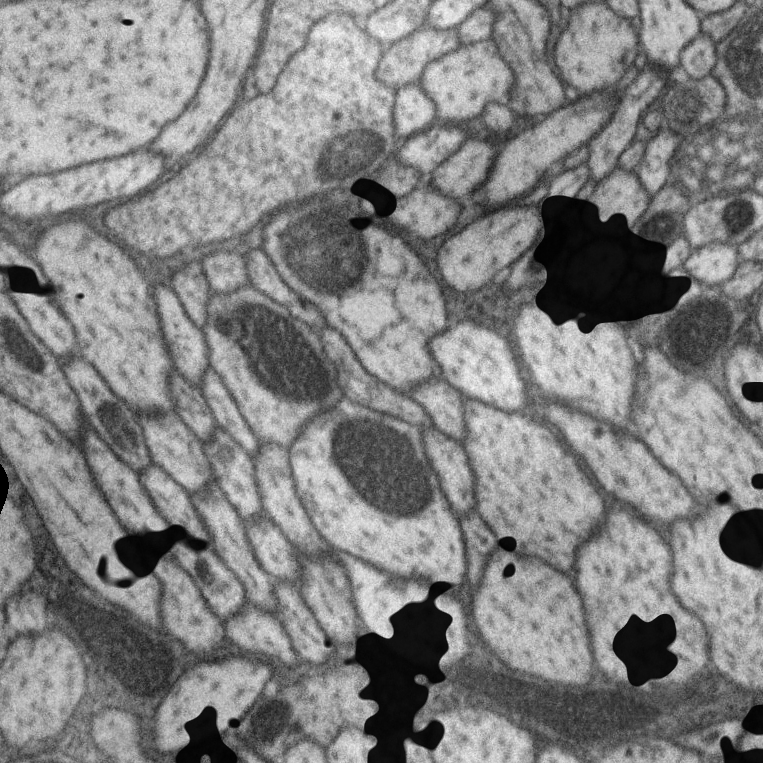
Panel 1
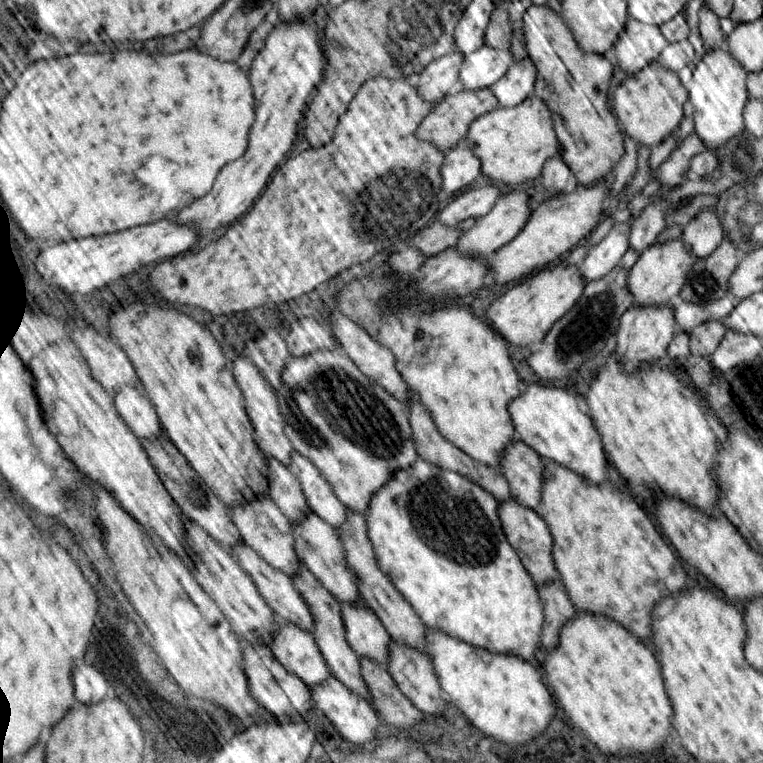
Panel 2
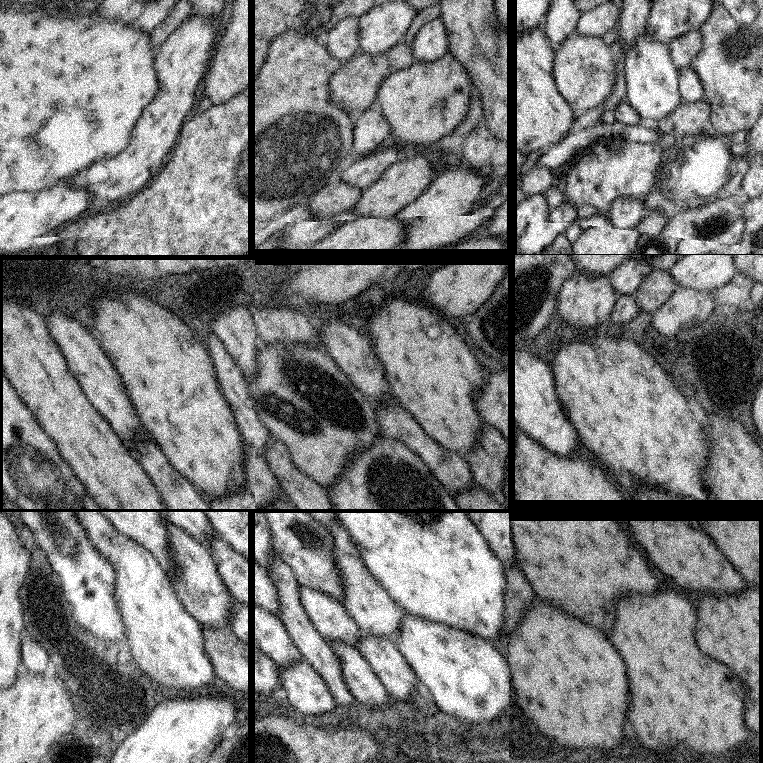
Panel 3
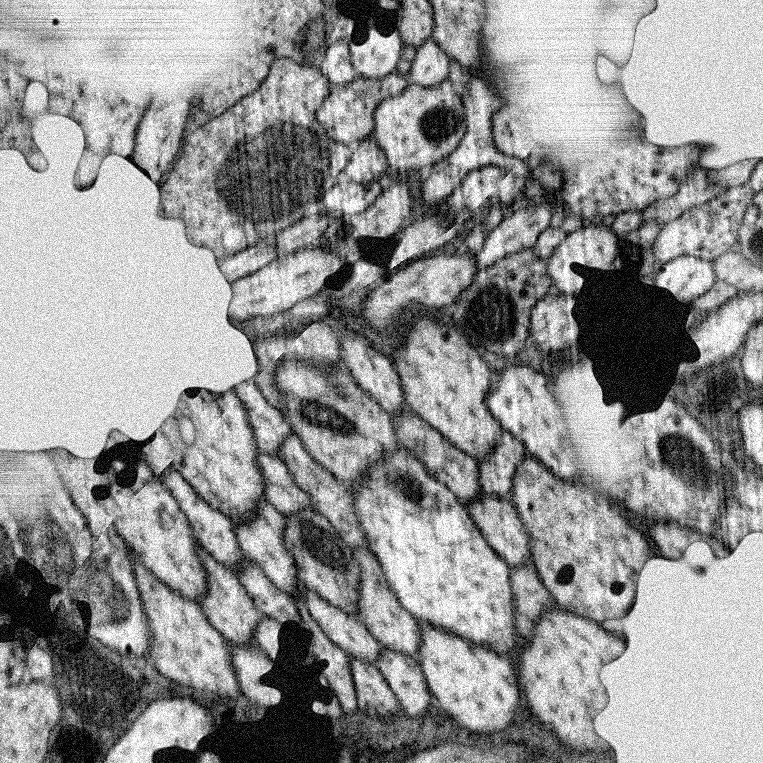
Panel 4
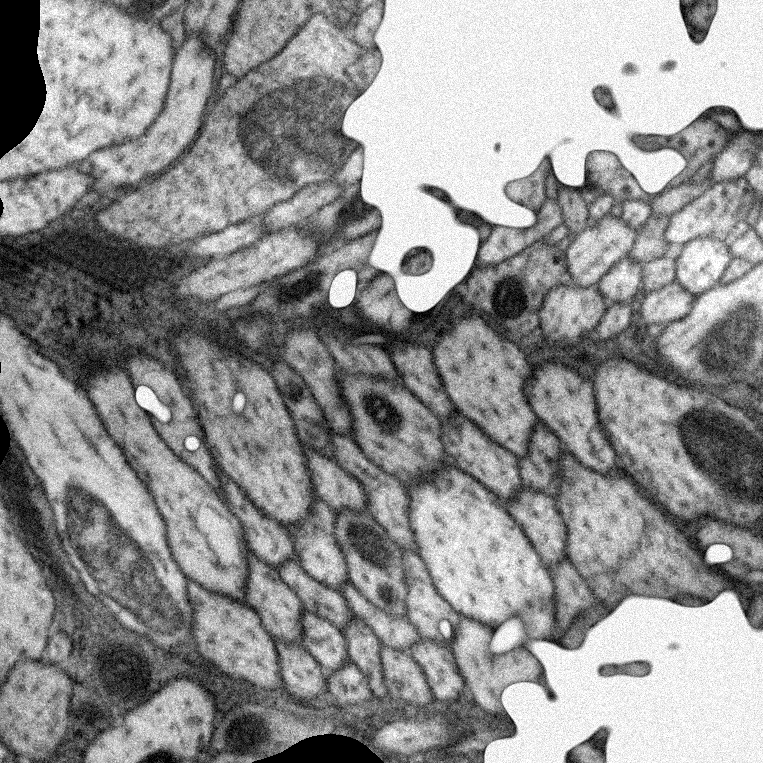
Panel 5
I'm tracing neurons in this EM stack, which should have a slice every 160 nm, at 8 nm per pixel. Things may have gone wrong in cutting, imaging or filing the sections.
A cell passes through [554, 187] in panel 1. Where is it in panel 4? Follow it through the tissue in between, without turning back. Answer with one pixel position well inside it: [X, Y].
[518, 231]

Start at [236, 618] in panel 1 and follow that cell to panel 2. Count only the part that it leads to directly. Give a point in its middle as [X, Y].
[357, 720]

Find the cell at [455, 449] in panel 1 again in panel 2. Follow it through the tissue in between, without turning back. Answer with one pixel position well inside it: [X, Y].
[529, 535]

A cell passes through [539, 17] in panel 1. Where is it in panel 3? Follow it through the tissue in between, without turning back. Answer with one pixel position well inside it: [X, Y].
[529, 113]

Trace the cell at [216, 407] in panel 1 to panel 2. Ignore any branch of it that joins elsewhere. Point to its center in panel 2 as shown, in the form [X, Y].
[321, 499]

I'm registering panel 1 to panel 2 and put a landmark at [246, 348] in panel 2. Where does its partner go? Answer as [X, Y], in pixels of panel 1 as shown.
[184, 300]

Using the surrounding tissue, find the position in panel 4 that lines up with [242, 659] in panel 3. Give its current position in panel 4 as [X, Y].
[245, 647]

